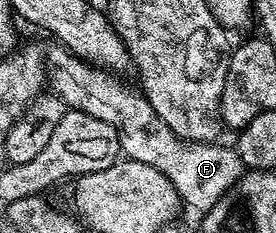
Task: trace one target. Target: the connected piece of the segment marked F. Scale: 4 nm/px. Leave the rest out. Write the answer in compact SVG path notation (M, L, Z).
M61 44L52 45L45 50L47 84L51 92L60 96L71 110L116 127L123 156L127 160L151 165L164 173L172 181L179 200L185 206L187 204L197 213L210 211L237 183L239 175L245 172L242 158L235 148L224 147L222 143L188 142L176 137L152 109L145 94L136 89L127 89L115 74L89 64Z

